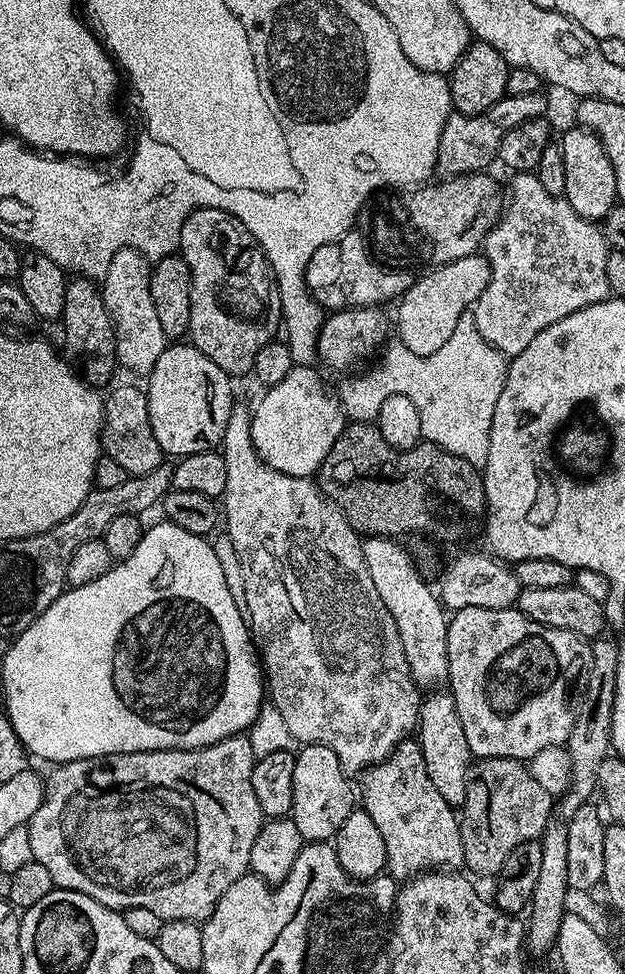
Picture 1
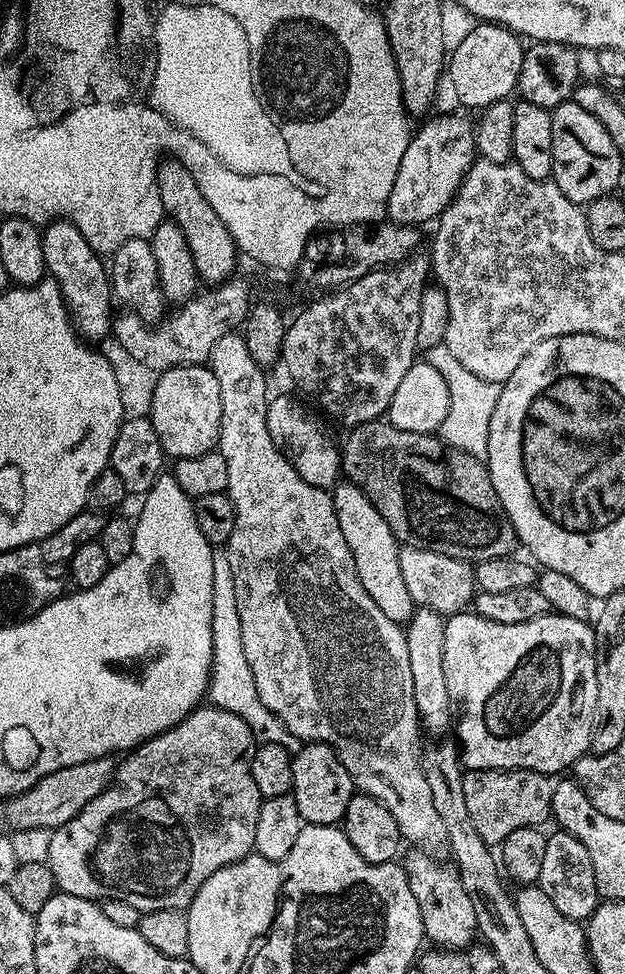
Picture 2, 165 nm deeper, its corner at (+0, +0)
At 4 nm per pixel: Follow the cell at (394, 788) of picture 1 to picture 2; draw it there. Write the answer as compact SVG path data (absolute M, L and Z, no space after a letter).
M424 850L413 851L413 856L406 863L410 890L418 902L418 910L422 914L422 926L425 937L433 940L435 947L440 950L459 950L469 947L472 939L477 939L478 929L474 906L470 903L470 894L462 890L460 873L455 867L443 868L431 860L429 853Z

